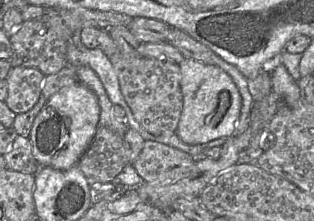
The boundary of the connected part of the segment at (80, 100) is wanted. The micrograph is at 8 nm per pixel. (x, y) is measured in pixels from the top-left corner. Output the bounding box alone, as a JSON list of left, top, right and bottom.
[29,83,100,170]

